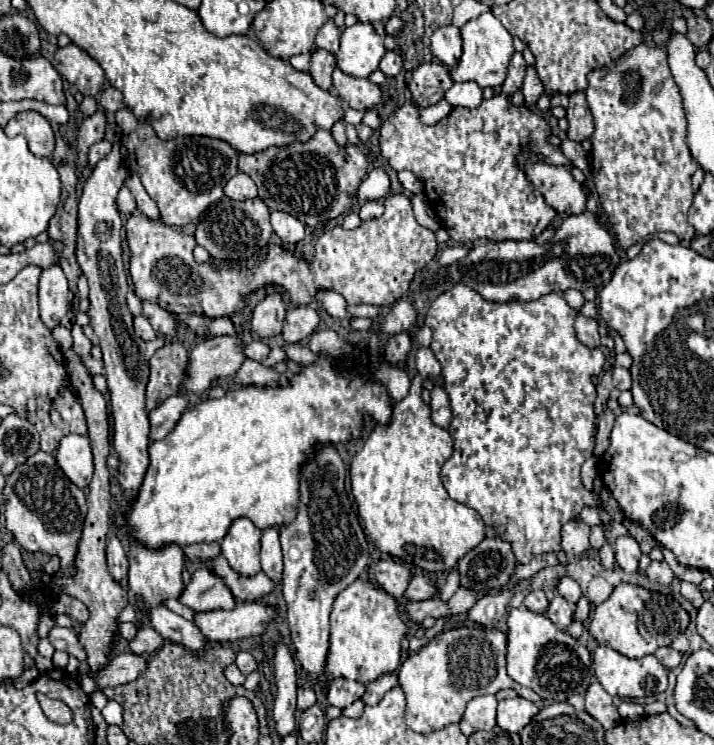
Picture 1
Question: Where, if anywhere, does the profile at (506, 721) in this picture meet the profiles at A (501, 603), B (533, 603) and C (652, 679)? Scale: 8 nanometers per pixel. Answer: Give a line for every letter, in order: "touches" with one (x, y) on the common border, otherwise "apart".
A: apart
B: apart
C: apart

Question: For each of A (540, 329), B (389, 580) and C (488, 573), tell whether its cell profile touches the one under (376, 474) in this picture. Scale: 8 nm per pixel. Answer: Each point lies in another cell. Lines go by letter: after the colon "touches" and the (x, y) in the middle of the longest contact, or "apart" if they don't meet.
A: touches (445, 488)
B: touches (399, 560)
C: touches (469, 550)

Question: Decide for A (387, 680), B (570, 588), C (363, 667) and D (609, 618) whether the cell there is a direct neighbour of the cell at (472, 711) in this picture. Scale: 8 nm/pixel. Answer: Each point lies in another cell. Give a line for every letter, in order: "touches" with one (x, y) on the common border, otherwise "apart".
A: apart
B: apart
C: apart
D: apart

